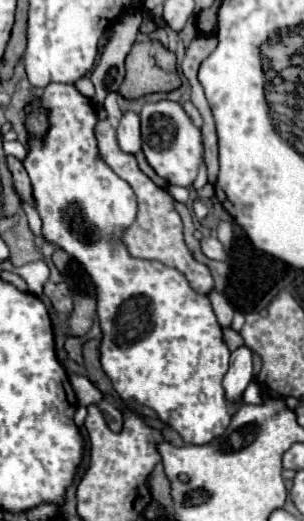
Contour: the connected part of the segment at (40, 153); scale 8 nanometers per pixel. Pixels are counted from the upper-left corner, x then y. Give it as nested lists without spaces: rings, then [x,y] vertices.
[[[49,84],[39,98],[39,106],[47,112],[49,130],[43,138],[33,134],[27,136],[27,156],[23,166],[31,178],[35,208],[43,220],[43,240],[77,258],[95,282],[97,316],[103,332],[99,352],[105,374],[125,402],[135,402],[155,410],[159,418],[173,426],[187,444],[213,442],[227,430],[239,406],[225,396],[221,384],[229,366],[229,348],[223,342],[223,332],[211,310],[209,298],[195,292],[179,270],[157,260],[133,258],[123,244],[121,236],[137,216],[137,198],[131,186],[121,180],[99,154],[95,138],[99,118],[93,102],[75,86]]]

